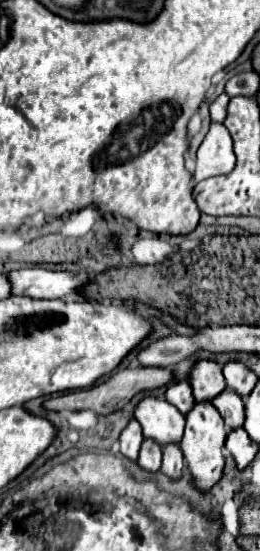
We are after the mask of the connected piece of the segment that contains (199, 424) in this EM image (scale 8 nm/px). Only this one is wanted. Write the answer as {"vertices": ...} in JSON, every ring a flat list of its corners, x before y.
{"vertices":[[195,402,195,406,185,414,185,420,187,420,187,426,185,426,183,440,179,444,185,454,185,464,187,464,189,472,193,474,195,484,201,490,211,490,223,476,223,466,225,466,225,458,221,454,221,448,227,438,223,418,217,414,217,410,211,402]]}

